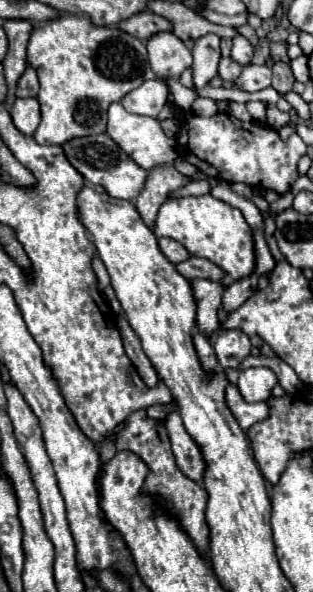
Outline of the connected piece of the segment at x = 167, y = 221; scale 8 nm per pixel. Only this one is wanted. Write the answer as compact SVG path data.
M212 195L170 199L158 213L154 233L156 237L170 237L184 245L190 255L204 257L218 265L224 271L224 277L220 279L224 287L254 273L254 239L250 225L238 209L232 209Z

